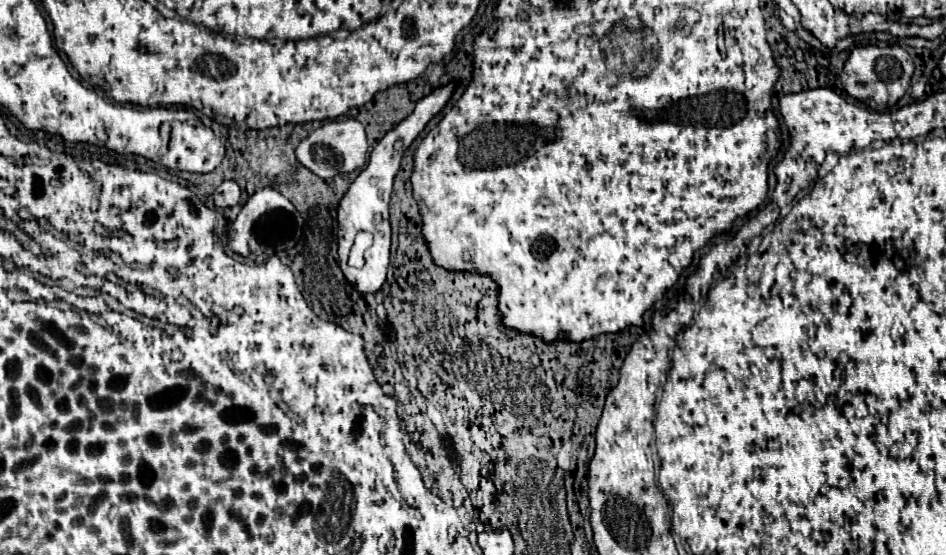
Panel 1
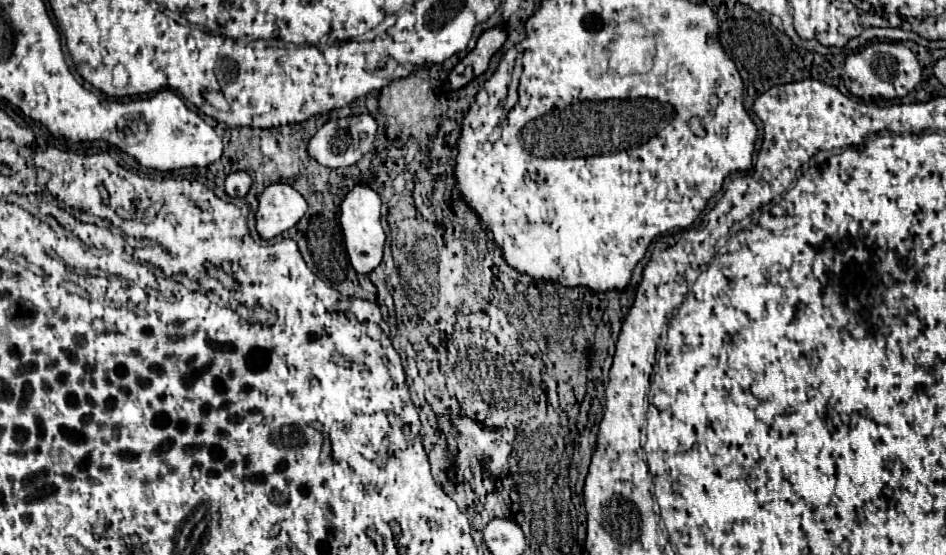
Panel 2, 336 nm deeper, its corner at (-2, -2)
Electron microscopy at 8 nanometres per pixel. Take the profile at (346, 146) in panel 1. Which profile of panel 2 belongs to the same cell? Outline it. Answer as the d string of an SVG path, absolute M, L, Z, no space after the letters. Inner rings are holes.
M360 114L358 118L356 116L350 116L350 118L340 118L340 120L330 120L326 122L310 140L308 144L308 154L318 160L320 164L328 166L328 168L340 168L340 166L352 166L356 164L366 152L372 150L374 146L374 136L376 136L376 120L370 116L370 114Z

